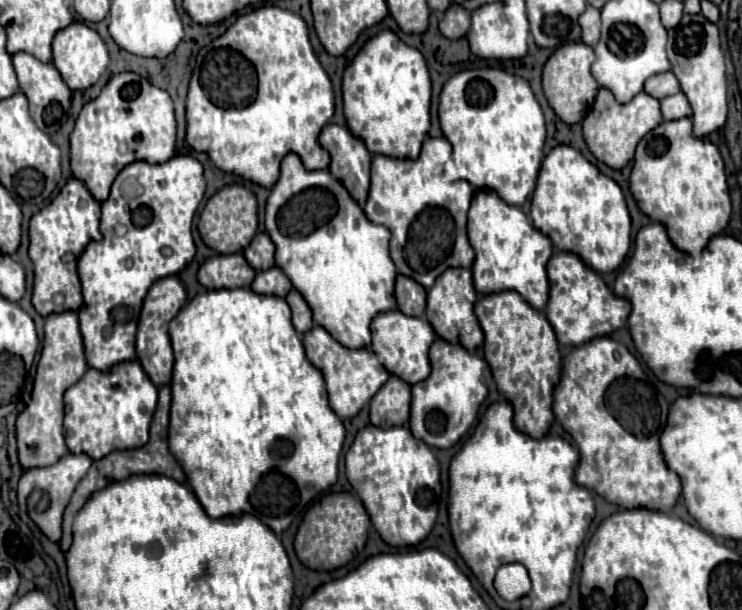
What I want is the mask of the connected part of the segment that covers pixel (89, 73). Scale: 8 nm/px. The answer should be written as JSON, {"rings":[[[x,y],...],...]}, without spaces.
{"rings":[[[71,23],[53,39],[53,63],[71,91],[85,91],[105,73],[109,65],[109,53],[97,31],[89,29],[85,23]]]}

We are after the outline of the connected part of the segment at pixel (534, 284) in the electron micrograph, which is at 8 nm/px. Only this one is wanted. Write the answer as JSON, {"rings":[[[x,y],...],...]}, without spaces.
{"rings":[[[481,189],[471,201],[467,233],[469,243],[475,249],[475,263],[471,271],[479,295],[513,289],[523,295],[531,307],[545,309],[549,301],[547,263],[553,255],[553,243],[527,221],[519,207],[507,205],[495,191]]]}

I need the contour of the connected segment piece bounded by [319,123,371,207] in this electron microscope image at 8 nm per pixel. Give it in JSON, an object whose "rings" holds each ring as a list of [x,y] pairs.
{"rings":[[[325,125],[319,137],[321,145],[331,155],[331,174],[345,185],[353,199],[363,207],[369,193],[371,153],[365,141],[355,137],[345,125]]]}

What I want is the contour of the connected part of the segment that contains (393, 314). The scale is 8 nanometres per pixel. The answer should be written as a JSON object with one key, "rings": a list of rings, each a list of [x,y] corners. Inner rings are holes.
{"rings":[[[385,311],[377,315],[371,321],[371,335],[373,335],[373,351],[385,365],[385,369],[391,375],[401,377],[405,383],[415,385],[419,381],[425,381],[431,373],[431,361],[429,361],[429,347],[435,339],[433,327],[425,319],[419,317],[407,317],[401,311]]]}

